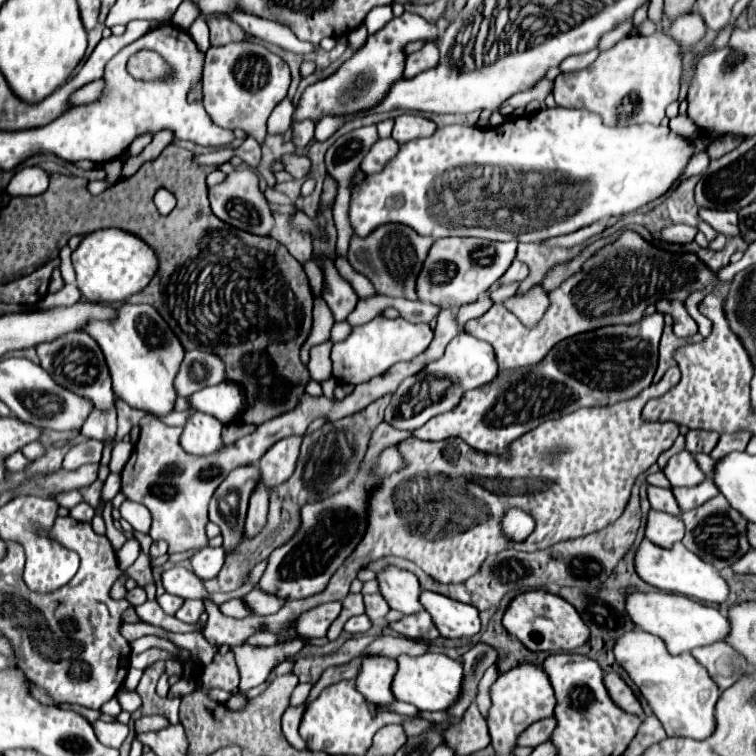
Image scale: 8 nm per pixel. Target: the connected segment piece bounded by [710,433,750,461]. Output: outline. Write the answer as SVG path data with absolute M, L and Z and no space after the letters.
M740 433L740 435L722 435L718 445L714 447L714 451L710 453L710 457L720 461L720 459L724 459L726 455L730 455L734 451L744 451L748 441L750 441L750 435L744 435L744 433Z

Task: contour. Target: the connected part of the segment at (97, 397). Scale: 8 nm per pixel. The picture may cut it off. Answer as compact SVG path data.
M76 331L76 333L68 333L62 339L54 339L52 343L42 343L36 347L38 357L40 357L40 365L52 375L52 379L66 387L68 391L90 399L92 401L92 413L88 415L86 423L82 425L82 435L90 437L90 439L114 439L116 433L116 395L112 391L112 379L110 379L110 371L108 365L104 361L104 355L98 347L98 343L86 333L86 331Z

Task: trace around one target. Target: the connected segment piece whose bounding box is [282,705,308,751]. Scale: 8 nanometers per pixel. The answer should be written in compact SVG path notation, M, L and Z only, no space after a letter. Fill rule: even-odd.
M302 705L302 707L298 707L298 709L288 707L288 709L286 709L286 713L282 715L282 731L284 731L286 741L288 741L292 747L302 749L302 751L306 751L306 749L308 749L306 741L304 741L304 739L300 737L300 733L298 733L298 723L300 723L300 719L302 719L304 707L306 707L306 705Z

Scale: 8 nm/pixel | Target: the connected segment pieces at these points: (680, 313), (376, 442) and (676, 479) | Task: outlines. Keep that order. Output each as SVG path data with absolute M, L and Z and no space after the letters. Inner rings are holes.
M660 301L660 303L656 303L656 309L658 309L658 305L668 305L668 307L670 307L668 313L670 313L672 319L674 319L674 333L676 333L676 335L680 335L680 337L690 337L690 335L698 333L698 325L696 325L696 321L688 315L684 303L680 303L680 301Z
M380 423L372 437L370 437L370 443L368 443L368 449L366 449L366 457L364 457L364 463L368 465L384 447L390 447L390 445L396 445L400 441L404 441L406 437L410 437L410 433L406 431L396 431L394 427L388 427L386 423Z
M680 451L678 455L674 455L668 461L664 473L670 479L672 487L678 487L678 485L692 487L692 485L698 485L698 483L702 483L706 479L702 469L698 467L694 455L688 453L688 451Z

